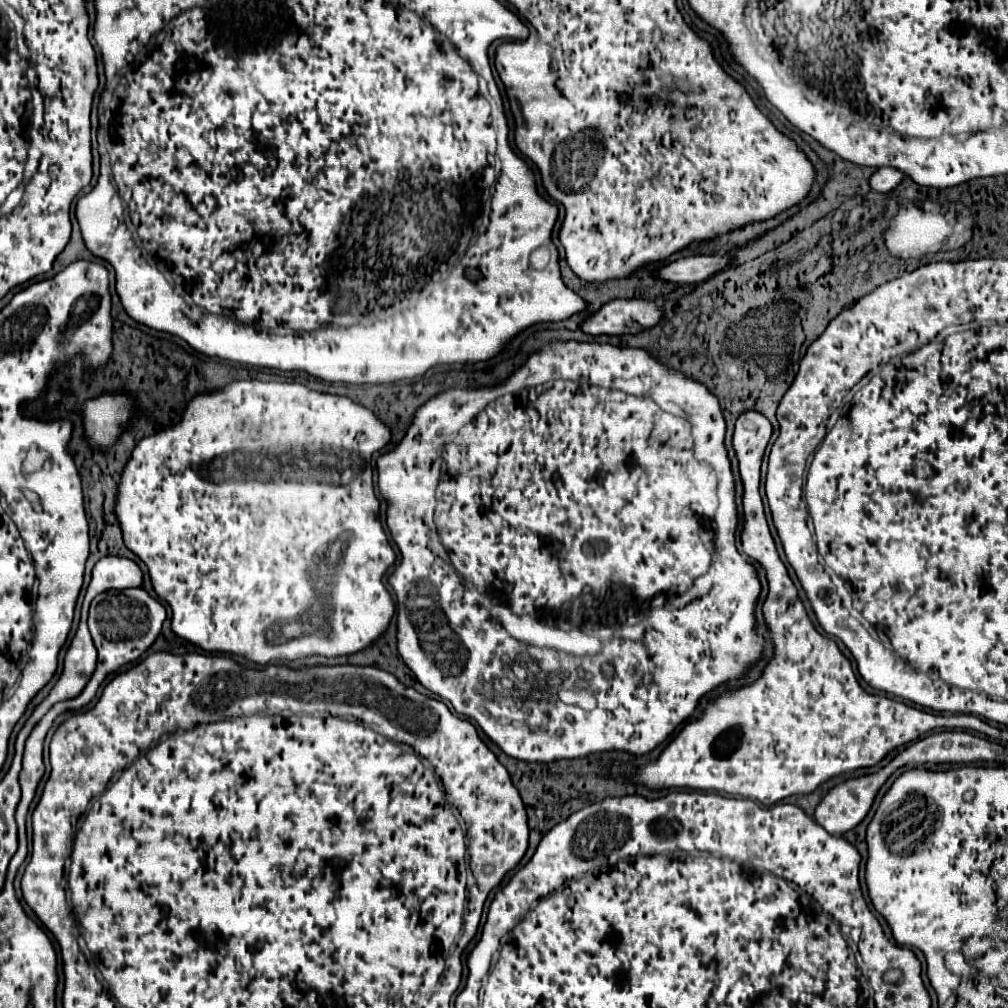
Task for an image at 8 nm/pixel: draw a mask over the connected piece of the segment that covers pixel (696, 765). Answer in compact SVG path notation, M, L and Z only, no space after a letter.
M749 410L737 418L733 448L739 458L739 472L745 488L745 528L741 544L767 572L769 594L763 604L763 616L773 634L775 658L765 666L763 676L757 682L713 700L699 720L689 722L679 736L669 742L657 762L647 764L641 770L635 770L631 764L615 764L611 770L613 778L625 774L633 782L649 788L687 786L739 794L773 806L791 794L813 792L821 782L835 774L875 766L893 748L913 742L933 728L975 730L1001 740L1003 730L991 728L973 714L933 714L887 696L867 694L855 680L851 662L841 654L835 640L815 630L799 600L797 588L777 554L761 502L761 460L771 436L773 426L761 412Z

